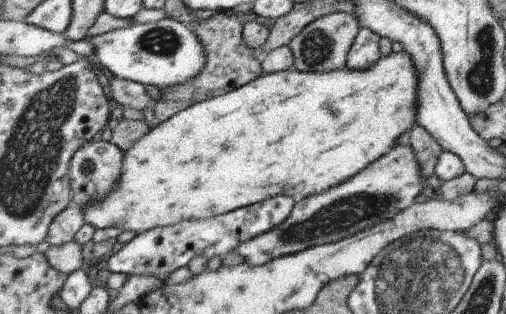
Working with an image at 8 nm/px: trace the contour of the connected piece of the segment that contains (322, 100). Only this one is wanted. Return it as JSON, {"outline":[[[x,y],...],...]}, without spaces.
{"outline":[[[405,50],[382,56],[374,66],[364,70],[356,70],[345,66],[330,72],[306,72],[297,69],[263,74],[252,82],[238,87],[229,93],[213,96],[207,100],[197,102],[191,107],[177,112],[168,120],[155,126],[144,135],[129,151],[125,152],[124,174],[118,180],[116,187],[102,196],[99,200],[90,200],[84,211],[86,223],[95,229],[117,227],[122,231],[134,231],[137,235],[156,227],[170,226],[181,220],[206,220],[223,214],[264,202],[277,196],[294,197],[296,201],[303,201],[324,191],[331,190],[356,177],[384,157],[395,146],[406,142],[409,133],[418,121],[418,98],[420,97],[420,75],[413,56]]]}

